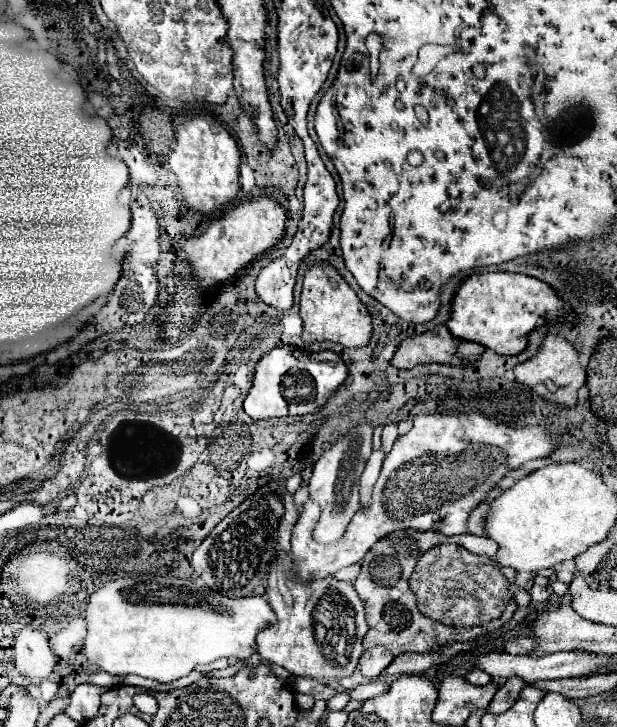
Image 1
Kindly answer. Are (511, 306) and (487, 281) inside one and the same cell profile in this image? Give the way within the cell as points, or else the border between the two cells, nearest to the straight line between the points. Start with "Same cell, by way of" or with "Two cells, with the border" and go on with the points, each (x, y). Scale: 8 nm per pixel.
Same cell, by way of (492, 298)

